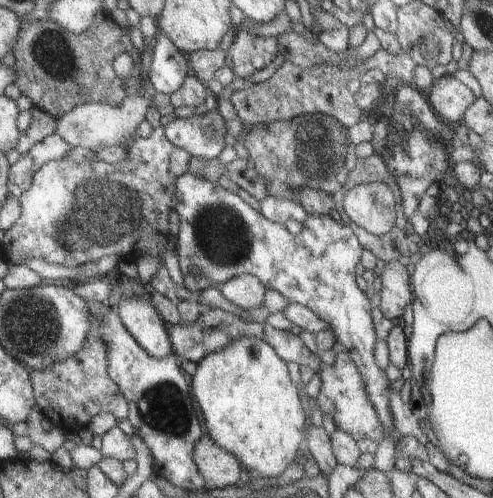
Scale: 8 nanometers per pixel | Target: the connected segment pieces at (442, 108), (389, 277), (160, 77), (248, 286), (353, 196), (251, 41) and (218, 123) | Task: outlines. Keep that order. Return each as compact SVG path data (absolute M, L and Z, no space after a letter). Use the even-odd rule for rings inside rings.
M450 74L436 79L425 95L432 110L448 122L458 122L477 99L468 86Z
M388 261L380 278L382 278L382 289L376 302L384 319L398 321L404 308L415 299L410 274L402 261Z
M159 32L156 38L148 79L155 91L171 95L190 74L189 61L187 55L180 52L168 36Z
M248 274L236 275L226 282L216 286L228 302L235 304L241 310L250 310L262 305L267 289L254 276Z
M372 182L352 187L342 204L346 216L373 235L382 236L396 224L397 200L384 183Z
M237 32L225 64L236 78L248 78L252 72L266 68L279 54L276 37L254 36L250 32Z
M205 111L189 118L175 117L164 127L168 142L196 158L216 158L226 146L227 126L217 111Z

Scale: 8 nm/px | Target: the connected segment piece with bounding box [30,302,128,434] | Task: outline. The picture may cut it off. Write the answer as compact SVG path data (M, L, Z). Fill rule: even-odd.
M86 302L90 312L88 340L84 348L66 360L58 360L56 364L44 370L31 370L30 382L36 404L41 408L43 416L48 418L55 427L61 428L68 434L77 434L86 428L92 418L101 412L113 414L118 420L127 417L128 402L115 382L108 376L108 346L100 336L98 312L108 308L108 302Z

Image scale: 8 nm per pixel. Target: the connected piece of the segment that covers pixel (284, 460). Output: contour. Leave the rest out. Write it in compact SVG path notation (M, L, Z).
M244 337L232 340L232 344L204 356L197 362L194 375L189 376L191 394L201 415L204 431L220 448L236 456L246 482L253 478L269 478L274 482L297 458L300 444L306 438L304 424L309 415L304 409L305 400L290 380L286 363L266 342Z

